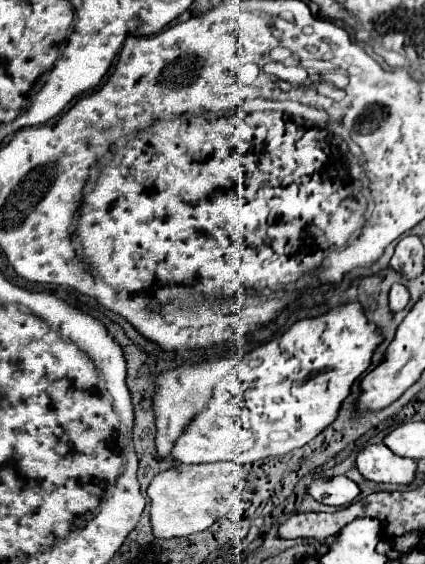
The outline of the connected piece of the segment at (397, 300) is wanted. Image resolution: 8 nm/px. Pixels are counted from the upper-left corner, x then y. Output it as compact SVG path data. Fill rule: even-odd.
M393 284L391 292L389 292L389 310L391 312L399 312L407 306L409 302L409 292L403 284Z

